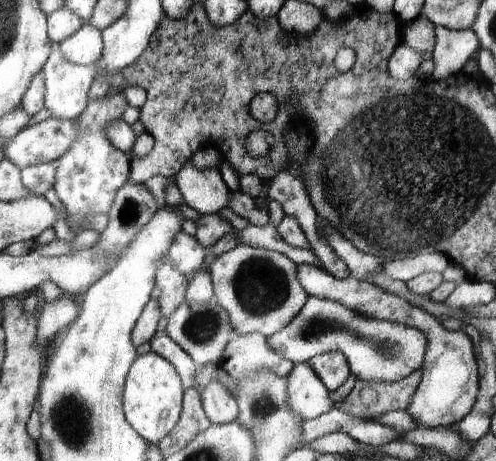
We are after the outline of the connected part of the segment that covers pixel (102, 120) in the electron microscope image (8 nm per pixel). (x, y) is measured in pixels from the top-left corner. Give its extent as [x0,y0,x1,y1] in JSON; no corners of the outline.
[54,92,130,234]

